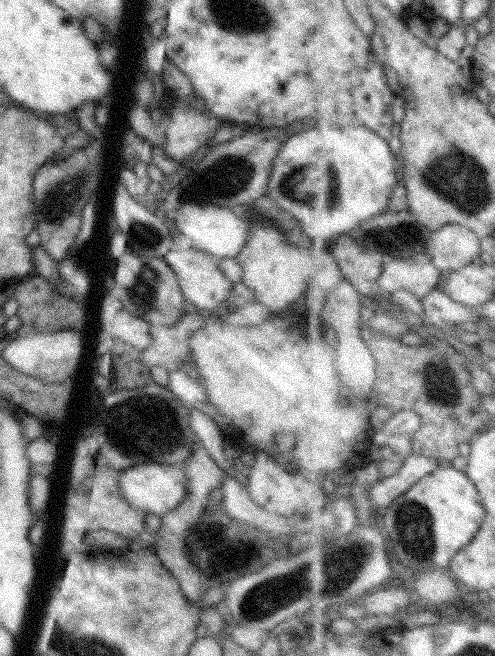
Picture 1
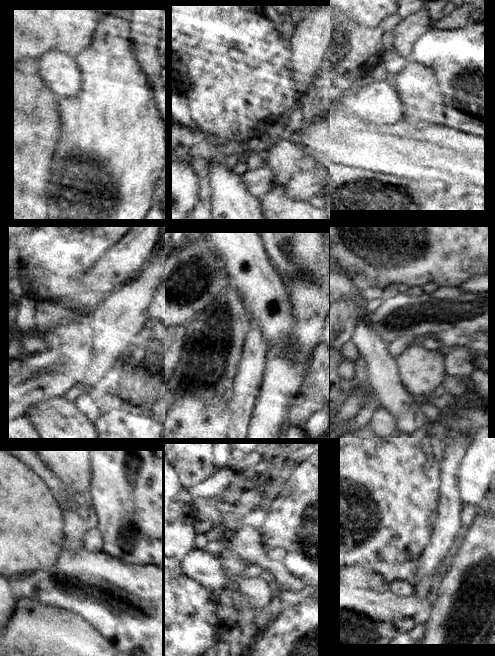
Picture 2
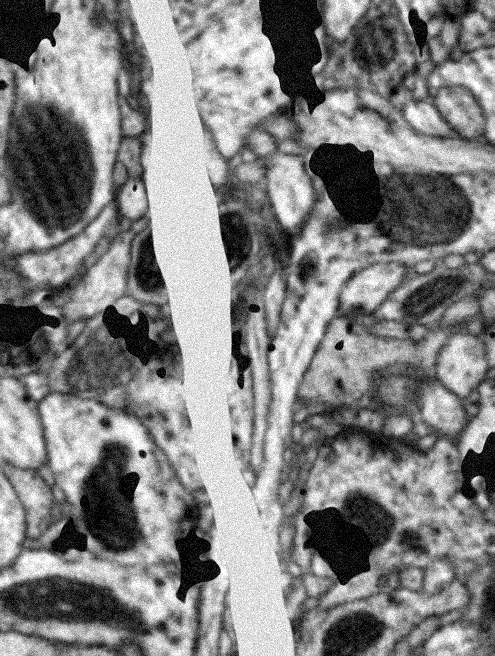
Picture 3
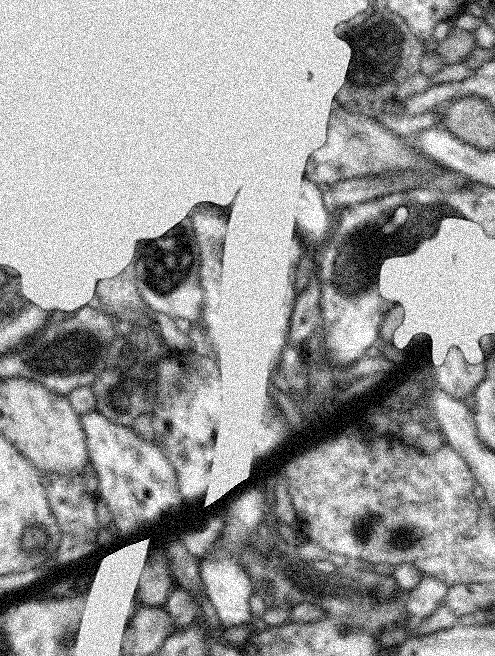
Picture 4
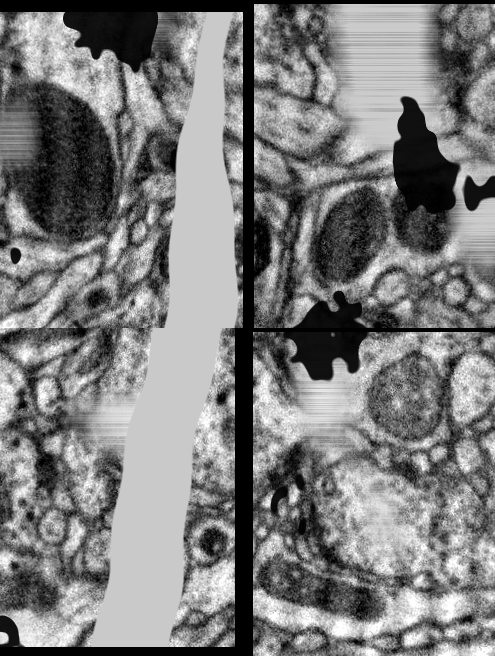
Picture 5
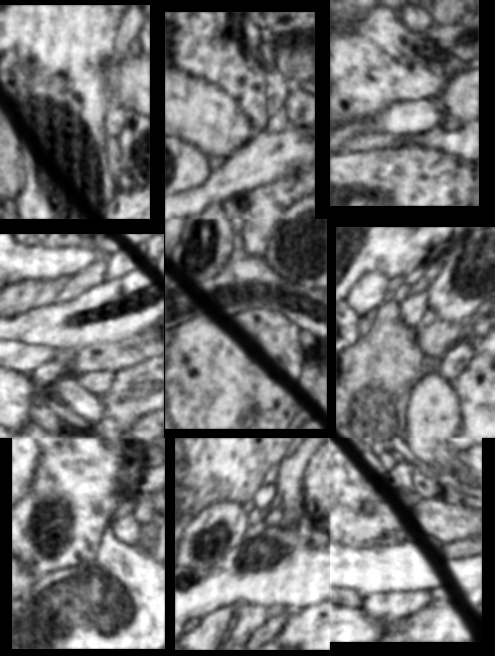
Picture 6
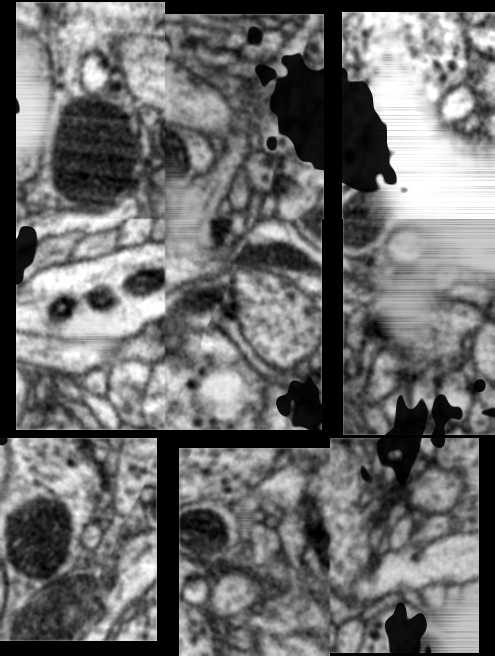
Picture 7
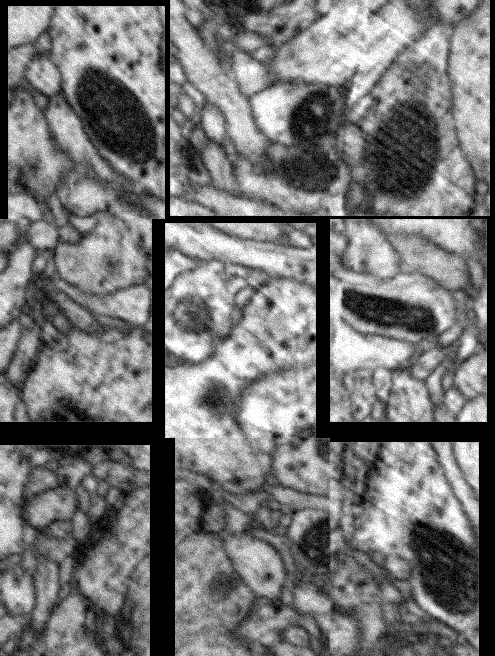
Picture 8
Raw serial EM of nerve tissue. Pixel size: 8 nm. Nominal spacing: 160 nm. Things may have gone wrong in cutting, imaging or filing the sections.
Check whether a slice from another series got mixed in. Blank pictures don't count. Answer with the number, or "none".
1

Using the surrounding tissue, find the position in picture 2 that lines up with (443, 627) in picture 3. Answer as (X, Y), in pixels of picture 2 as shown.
(427, 631)

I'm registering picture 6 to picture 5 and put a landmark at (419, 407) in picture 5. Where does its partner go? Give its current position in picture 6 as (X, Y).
(377, 425)

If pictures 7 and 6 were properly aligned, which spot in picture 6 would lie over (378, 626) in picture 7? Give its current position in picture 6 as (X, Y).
(423, 608)

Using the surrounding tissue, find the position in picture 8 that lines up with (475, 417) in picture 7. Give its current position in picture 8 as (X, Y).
(27, 410)

